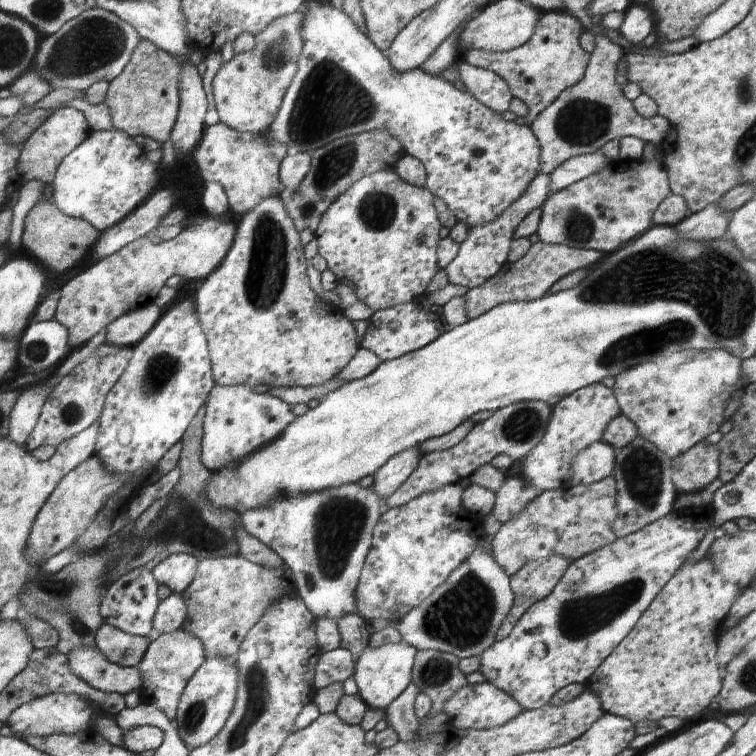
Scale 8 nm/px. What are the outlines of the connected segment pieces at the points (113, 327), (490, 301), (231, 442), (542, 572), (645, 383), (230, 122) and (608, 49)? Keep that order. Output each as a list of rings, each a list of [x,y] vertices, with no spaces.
[[[152,304],[130,310],[107,326],[105,342],[112,346],[133,347],[156,326],[164,309]]]
[[[542,241],[531,244],[522,258],[516,262],[506,262],[490,281],[468,290],[463,295],[467,317],[470,320],[478,318],[488,310],[492,310],[495,306],[505,302],[538,300],[546,295],[550,287],[560,278],[564,278],[576,270],[588,269],[592,264],[596,264],[603,255],[602,252],[594,249],[577,249],[561,244],[546,244]]]
[[[215,385],[207,397],[202,419],[203,438],[200,458],[211,472],[222,470],[228,464],[238,464],[242,458],[258,452],[268,442],[279,438],[288,425],[297,418],[291,406],[269,393],[254,392],[250,386]]]
[[[548,556],[536,562],[522,566],[519,572],[510,576],[514,588],[515,604],[498,632],[498,640],[510,636],[512,629],[518,624],[520,617],[536,602],[552,593],[555,585],[562,580],[571,560],[566,556]]]
[[[716,348],[700,351],[683,350],[672,356],[642,362],[620,374],[613,387],[621,414],[635,423],[640,438],[655,443],[668,458],[682,456],[682,453],[694,448],[694,444],[698,445],[702,438],[718,431],[722,422],[732,420],[736,410],[740,409],[740,402],[743,402],[745,388],[742,359],[728,354],[727,350]]]
[[[307,3],[300,5],[294,14],[288,14],[271,22],[262,33],[255,36],[256,44],[252,52],[235,54],[229,62],[220,66],[212,82],[214,101],[219,116],[219,122],[226,124],[238,132],[253,132],[254,134],[266,133],[275,122],[276,114],[283,102],[284,92],[290,86],[292,78],[295,78],[299,70],[299,57],[304,46],[303,25],[306,18]]]
[[[603,33],[594,34],[594,39],[595,46],[590,52],[591,60],[583,80],[564,89],[530,124],[542,147],[540,162],[544,174],[554,172],[569,158],[599,152],[607,142],[615,139],[631,136],[646,144],[664,146],[672,135],[669,119],[659,114],[652,118],[640,116],[634,103],[623,93],[623,85],[619,84],[616,74],[619,60],[626,51]]]

